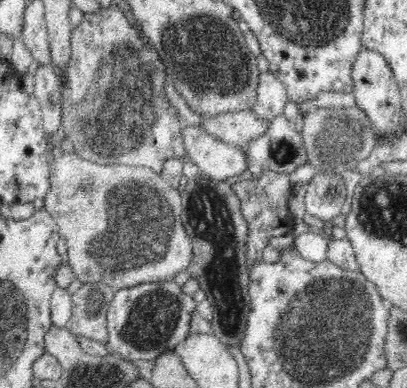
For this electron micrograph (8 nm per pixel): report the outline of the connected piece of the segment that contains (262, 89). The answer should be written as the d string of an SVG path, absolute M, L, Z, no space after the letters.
M269 71L259 74L257 84L257 102L251 108L259 119L273 120L283 115L288 102L287 89L281 81Z

